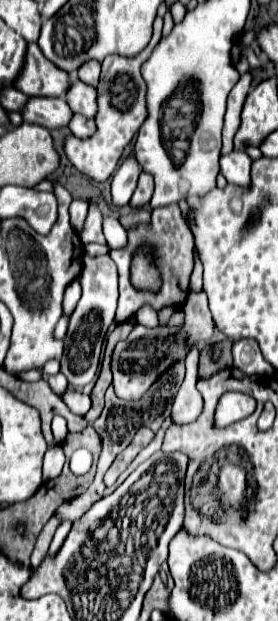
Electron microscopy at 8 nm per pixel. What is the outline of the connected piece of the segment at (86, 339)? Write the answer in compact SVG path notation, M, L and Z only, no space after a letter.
M109 255L83 257L81 275L77 277L83 295L69 317L69 329L63 339L65 353L61 357L61 373L67 377L73 389L83 389L87 383L95 383L99 375L99 353L109 325L113 323L117 309L117 267Z

